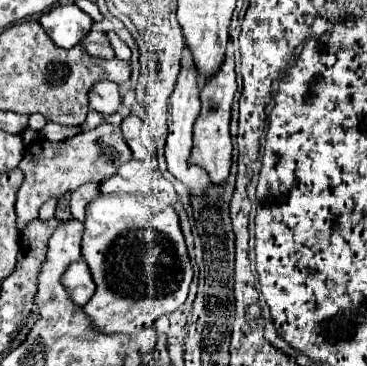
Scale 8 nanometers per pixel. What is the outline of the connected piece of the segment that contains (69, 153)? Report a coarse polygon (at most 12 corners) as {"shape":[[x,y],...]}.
{"shape":[[120,127],[26,147],[18,231],[48,199],[132,159]]}

